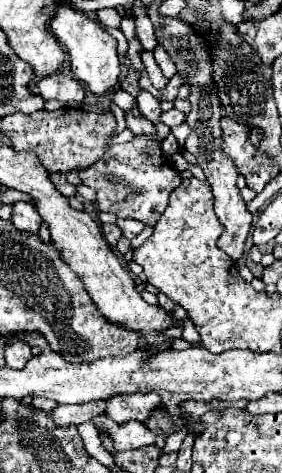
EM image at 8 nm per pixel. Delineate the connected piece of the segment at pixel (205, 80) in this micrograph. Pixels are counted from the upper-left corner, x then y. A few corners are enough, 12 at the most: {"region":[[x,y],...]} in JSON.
{"region":[[162,17],[158,43],[192,87],[186,149],[214,191],[216,245],[244,255],[252,215],[220,151],[220,99],[210,47]]}

